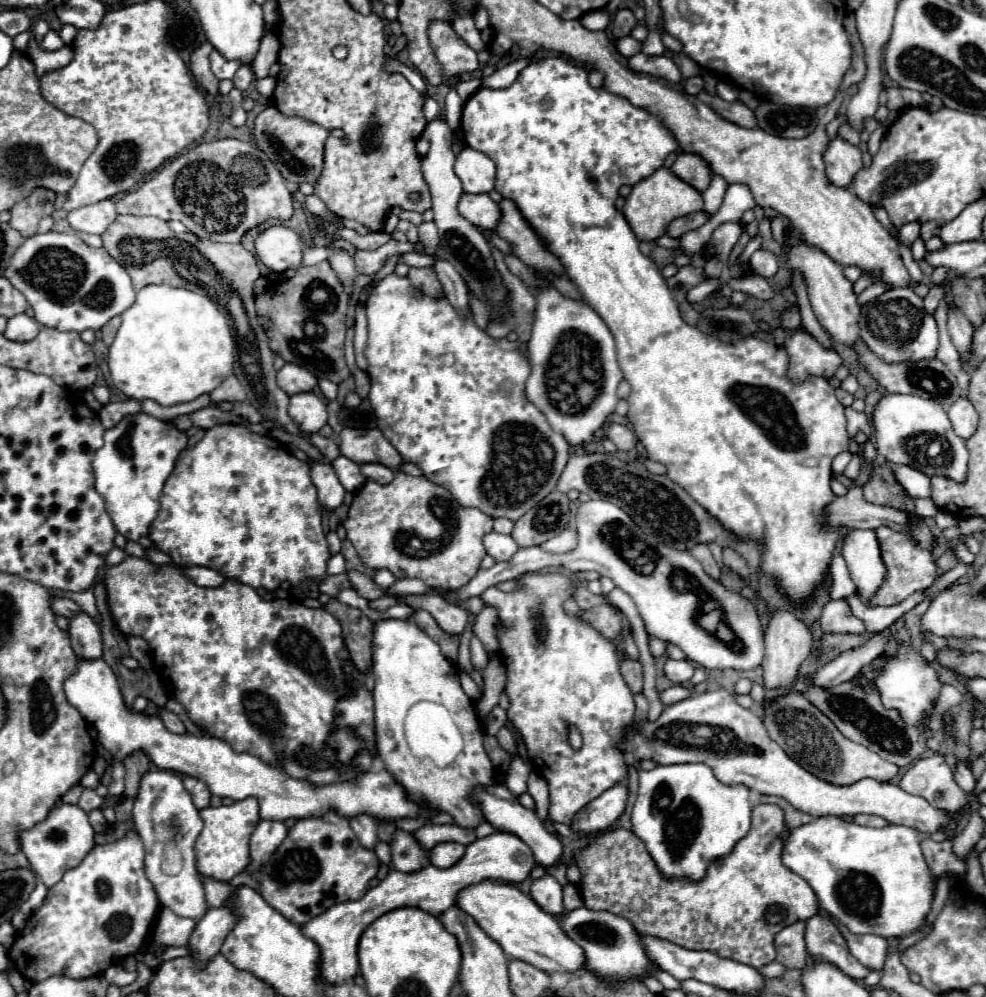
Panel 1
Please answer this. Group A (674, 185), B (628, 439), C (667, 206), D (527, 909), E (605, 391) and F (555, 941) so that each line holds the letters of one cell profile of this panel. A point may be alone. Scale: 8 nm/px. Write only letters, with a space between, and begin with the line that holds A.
A C
B
D F
E

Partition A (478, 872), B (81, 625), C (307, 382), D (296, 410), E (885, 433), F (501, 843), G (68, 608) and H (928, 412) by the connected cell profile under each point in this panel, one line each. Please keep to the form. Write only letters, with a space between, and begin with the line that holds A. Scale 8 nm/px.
A F
B
C
D
E H
G

